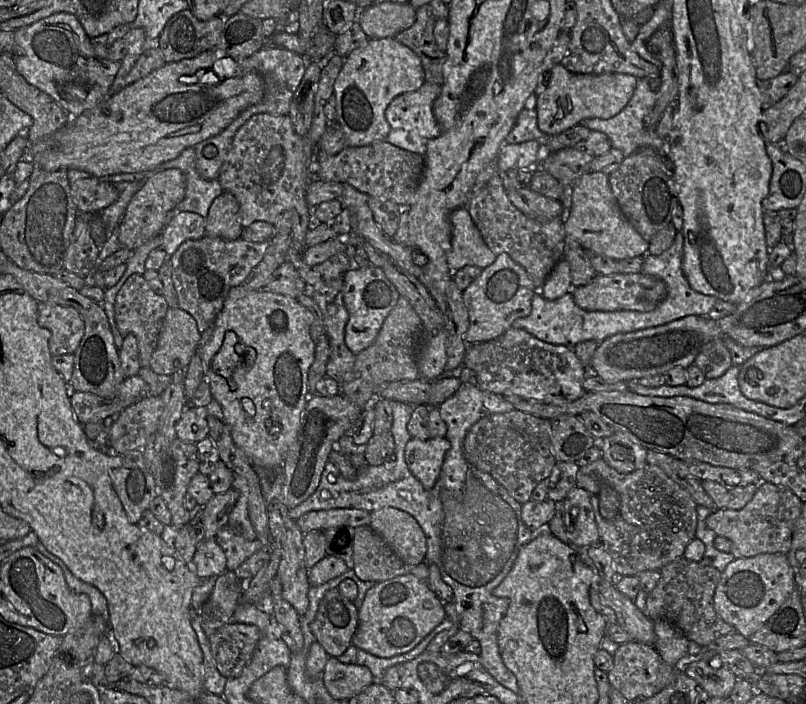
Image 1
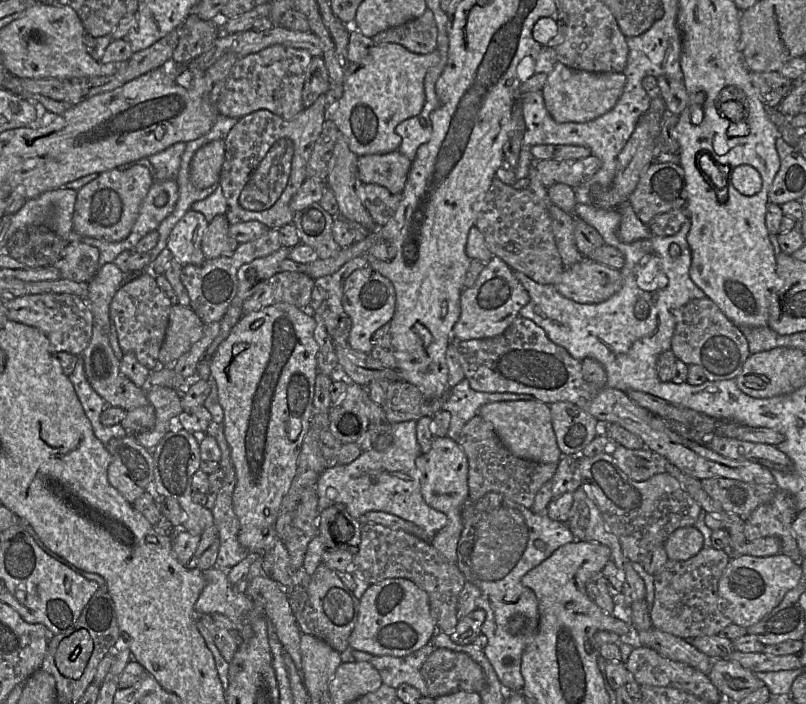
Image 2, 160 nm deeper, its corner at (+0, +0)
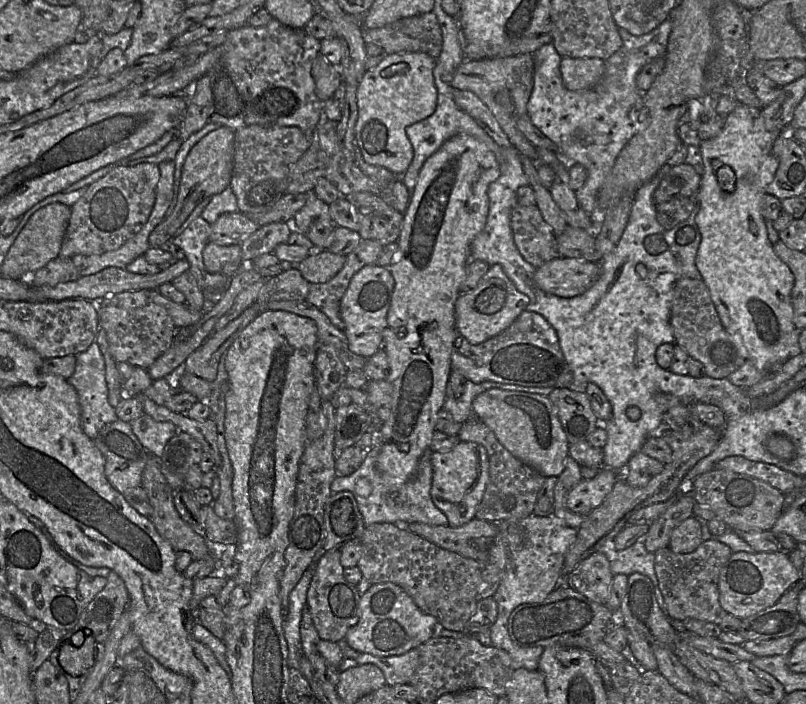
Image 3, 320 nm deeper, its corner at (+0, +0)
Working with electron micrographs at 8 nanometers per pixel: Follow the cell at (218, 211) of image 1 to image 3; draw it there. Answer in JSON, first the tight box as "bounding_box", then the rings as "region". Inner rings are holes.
{"bounding_box":[203,241,243,277],"region":[[[209,241],[203,249],[203,262],[208,272],[232,277],[243,268],[241,246],[218,245]]]}

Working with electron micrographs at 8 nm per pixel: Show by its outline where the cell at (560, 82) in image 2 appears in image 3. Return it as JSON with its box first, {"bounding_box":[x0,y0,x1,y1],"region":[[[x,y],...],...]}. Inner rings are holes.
{"bounding_box":[560,57,604,91],"region":[[[562,57],[560,71],[564,86],[571,91],[589,90],[602,79],[604,60],[598,58]]]}

